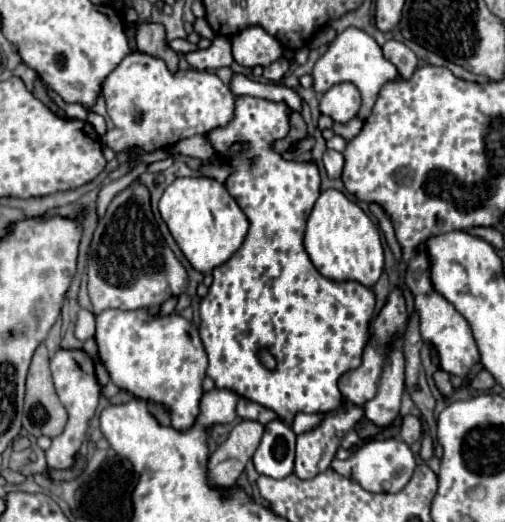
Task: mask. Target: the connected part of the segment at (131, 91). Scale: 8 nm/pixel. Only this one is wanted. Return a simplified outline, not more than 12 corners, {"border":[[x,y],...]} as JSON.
{"border":[[130,52],[102,96],[102,142],[172,148],[228,124],[234,94],[216,74],[170,72]]}

